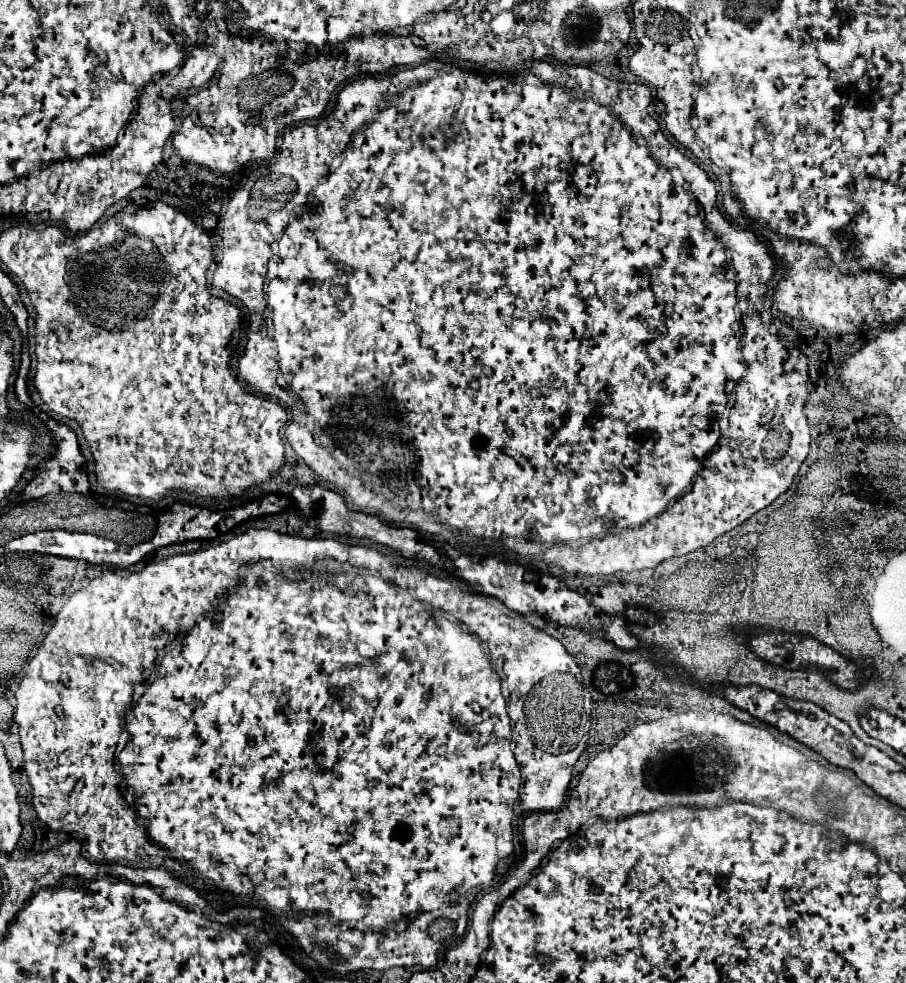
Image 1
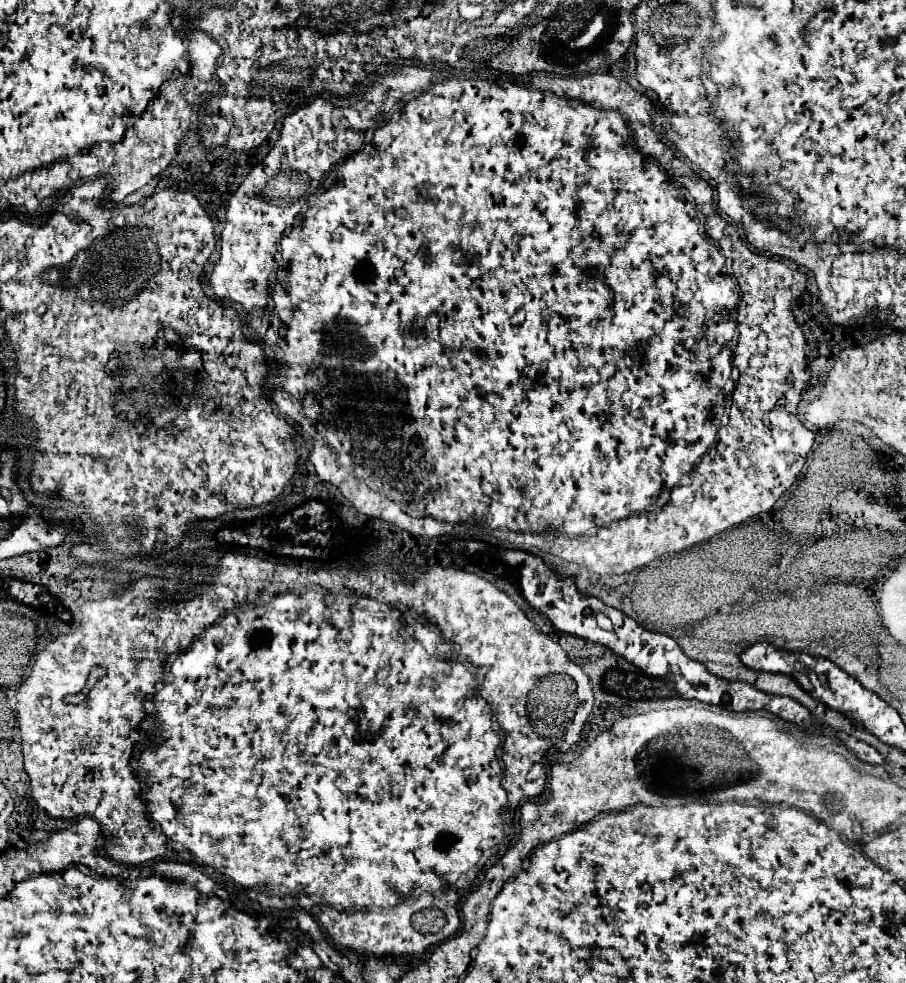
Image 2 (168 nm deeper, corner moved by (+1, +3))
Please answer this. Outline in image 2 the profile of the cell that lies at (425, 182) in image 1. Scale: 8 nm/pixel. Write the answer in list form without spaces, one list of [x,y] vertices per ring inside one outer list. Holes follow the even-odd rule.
[[[402,66],[396,68],[395,71],[377,76],[376,82],[364,86],[362,98],[354,100],[350,106],[334,106],[328,98],[316,98],[308,106],[302,106],[300,110],[290,114],[284,120],[284,132],[280,130],[280,138],[274,144],[274,148],[268,152],[268,156],[258,166],[252,168],[252,172],[246,176],[246,180],[240,184],[240,188],[230,198],[230,206],[228,206],[228,212],[226,212],[226,226],[222,230],[222,236],[220,236],[220,246],[222,246],[220,260],[214,266],[214,272],[210,276],[210,286],[212,286],[212,290],[218,298],[230,298],[244,308],[248,330],[262,344],[268,362],[272,364],[272,370],[276,374],[276,382],[272,382],[266,388],[266,392],[268,394],[286,394],[290,400],[294,400],[296,412],[292,412],[292,422],[294,422],[298,434],[302,438],[310,440],[310,444],[312,444],[310,446],[312,452],[310,452],[308,460],[314,464],[318,478],[334,484],[354,504],[354,508],[358,512],[362,512],[366,516],[374,516],[374,518],[384,518],[384,520],[390,520],[390,522],[396,522],[396,524],[400,522],[400,514],[408,514],[412,518],[434,518],[434,520],[448,522],[448,524],[454,524],[454,526],[456,524],[468,524],[470,528],[476,526],[476,528],[484,528],[484,530],[506,528],[506,530],[512,530],[512,532],[528,532],[528,534],[578,534],[578,538],[586,538],[586,546],[590,546],[590,550],[546,550],[546,552],[550,552],[554,556],[560,556],[566,562],[576,562],[580,566],[586,566],[588,570],[592,570],[596,574],[632,572],[636,568],[646,566],[648,562],[652,562],[654,558],[658,558],[666,552],[678,552],[678,550],[690,548],[694,544],[706,542],[714,534],[725,531],[726,528],[730,528],[734,524],[740,524],[742,520],[746,520],[750,516],[756,516],[760,512],[770,510],[776,504],[776,500],[784,494],[784,490],[788,490],[794,484],[796,476],[800,474],[800,470],[806,462],[806,456],[812,448],[812,442],[814,442],[814,434],[810,430],[806,430],[796,416],[802,386],[810,380],[810,370],[808,370],[808,362],[806,362],[806,340],[804,340],[804,334],[802,334],[800,326],[794,320],[792,310],[790,310],[792,300],[800,298],[800,294],[806,288],[806,278],[808,278],[806,272],[802,272],[798,268],[794,270],[786,262],[774,260],[772,256],[758,254],[758,252],[754,254],[754,250],[750,250],[744,244],[744,240],[738,234],[738,226],[729,224],[718,216],[714,207],[714,198],[712,198],[712,186],[698,178],[682,160],[676,158],[676,155],[673,156],[673,151],[669,146],[666,146],[660,138],[656,137],[650,118],[646,118],[652,115],[652,109],[655,108],[653,103],[646,94],[640,94],[640,92],[632,90],[628,86],[628,82],[616,80],[614,76],[608,73],[596,72],[583,76],[583,78],[559,79],[548,75],[536,78],[535,73],[531,73],[529,75],[508,74],[508,82],[501,79],[496,80],[496,82],[488,82],[488,80],[482,79],[460,80],[448,78],[436,80],[436,82],[430,84],[422,81],[420,69],[416,66]],[[578,79],[580,79],[580,84],[577,81]],[[586,102],[590,102],[590,104],[586,104]],[[596,106],[600,106],[600,108],[596,108]],[[602,108],[612,108],[612,110],[602,110]],[[622,116],[628,120],[634,134],[632,134],[632,130],[628,128],[628,124],[624,122]],[[634,136],[636,136],[636,146],[634,146]],[[642,154],[645,158],[642,158]],[[662,166],[665,170],[662,170]],[[666,170],[672,176],[676,176],[680,182],[674,180],[670,174],[666,174]],[[694,198],[696,198],[696,202]],[[260,200],[264,200],[264,202],[270,200],[270,222],[274,222],[274,226],[278,226],[278,230],[282,230],[282,226],[286,226],[286,238],[282,238],[282,242],[280,242],[278,236],[270,236],[270,222],[262,222],[262,218],[266,218],[266,210],[262,210],[264,206],[260,206]],[[276,250],[278,250],[278,270],[274,270]],[[272,270],[274,270],[274,274],[270,276]],[[268,276],[270,276],[270,290],[268,290]],[[736,280],[738,280],[737,285],[740,286],[739,290],[736,288]],[[736,300],[738,300],[737,306]],[[734,330],[736,330],[735,336]],[[737,342],[738,346],[736,346]],[[735,348],[736,352],[734,352]],[[274,354],[276,354],[276,358],[274,358]],[[730,358],[732,358],[732,362],[730,362]],[[360,374],[366,374],[366,376],[360,376]],[[734,384],[736,388],[734,388]],[[732,390],[734,390],[734,394],[732,394]],[[730,394],[732,394],[732,408],[728,412],[730,422],[728,422],[728,426],[720,427],[720,418],[724,414],[724,400],[730,398]],[[664,494],[666,494],[666,498],[662,498]],[[654,502],[656,502],[656,506],[654,506]],[[646,506],[652,506],[652,508],[646,510]],[[642,510],[646,510],[646,512],[642,512]]]

